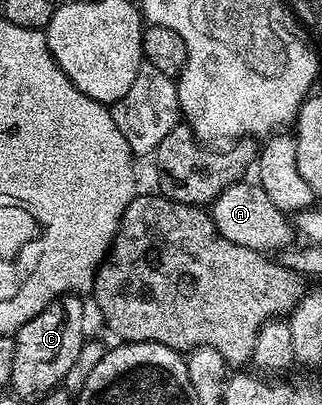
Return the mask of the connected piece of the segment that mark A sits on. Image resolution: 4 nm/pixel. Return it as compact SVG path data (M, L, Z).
M242 180L235 183L212 202L211 213L215 228L219 228L219 232L231 240L231 244L243 244L252 250L280 252L286 246L294 245L295 231L286 211L275 208L261 185L250 182Z

